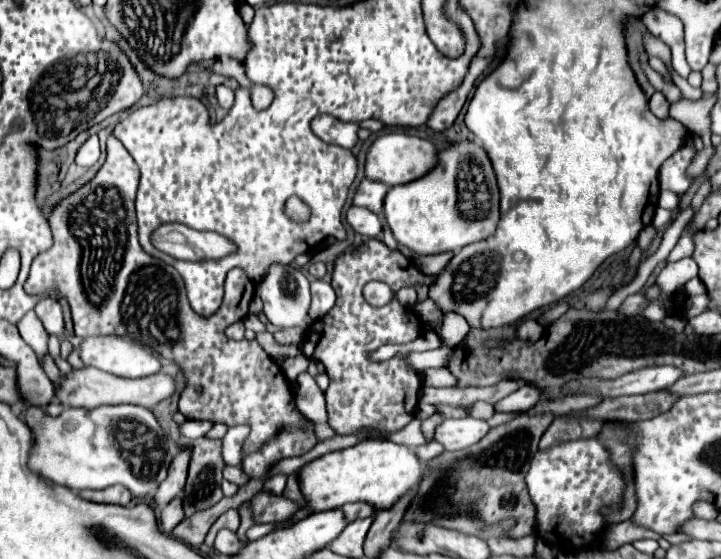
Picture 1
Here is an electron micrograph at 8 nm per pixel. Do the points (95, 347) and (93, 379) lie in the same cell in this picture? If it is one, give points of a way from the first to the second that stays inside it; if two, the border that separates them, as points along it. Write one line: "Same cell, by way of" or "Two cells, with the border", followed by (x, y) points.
Two cells, with the border (85, 367), (91, 366), (104, 372), (121, 376), (122, 378), (131, 379), (148, 377), (164, 371)

